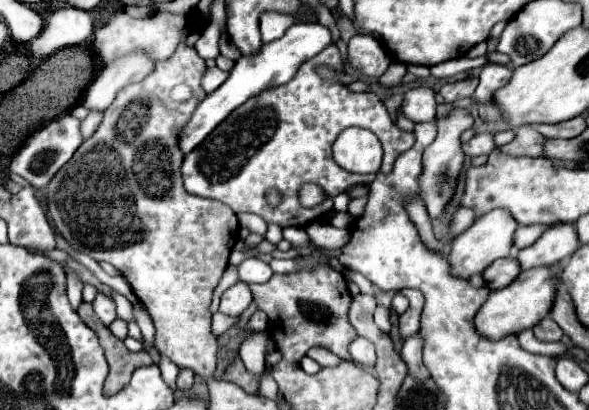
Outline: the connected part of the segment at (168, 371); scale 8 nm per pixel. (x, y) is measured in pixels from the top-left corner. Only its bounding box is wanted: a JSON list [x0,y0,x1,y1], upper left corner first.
[159,357,179,393]

